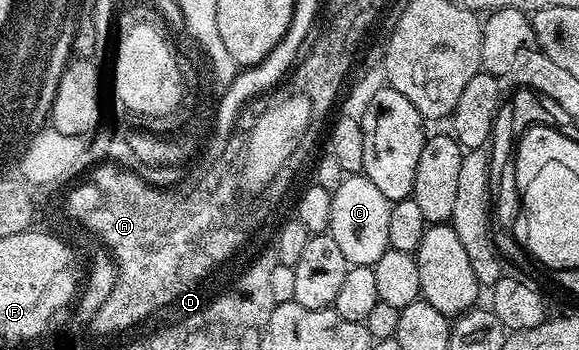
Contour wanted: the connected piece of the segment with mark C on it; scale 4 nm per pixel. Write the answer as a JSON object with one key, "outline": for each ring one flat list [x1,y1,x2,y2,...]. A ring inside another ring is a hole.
{"outline":[[362,173,340,178,339,188,331,192,331,225,329,233,337,241,341,253,353,267,374,267,381,253,389,250,389,213,392,200,380,193,377,185]]}

